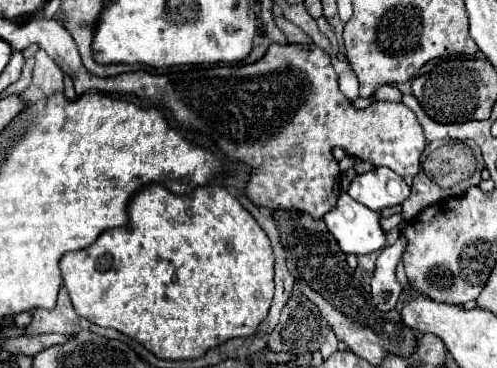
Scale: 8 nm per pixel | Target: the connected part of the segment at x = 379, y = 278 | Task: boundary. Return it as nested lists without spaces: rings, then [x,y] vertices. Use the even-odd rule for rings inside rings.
[[[399,232],[397,242],[391,248],[385,248],[377,258],[375,274],[371,278],[371,298],[383,312],[393,310],[401,294],[401,286],[395,278],[395,266],[403,258],[403,252],[405,252],[405,234]]]

